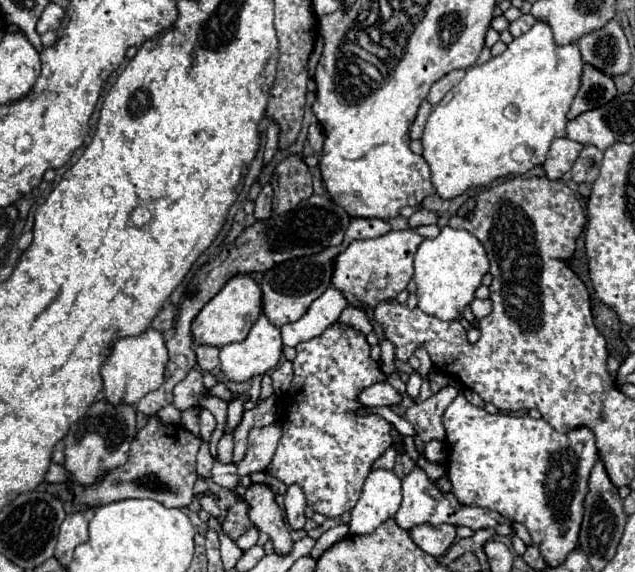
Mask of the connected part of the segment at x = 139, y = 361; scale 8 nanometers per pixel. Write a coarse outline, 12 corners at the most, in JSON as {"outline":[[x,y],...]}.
{"outline":[[163,332],[119,338],[105,364],[103,398],[137,404],[163,384]]}

